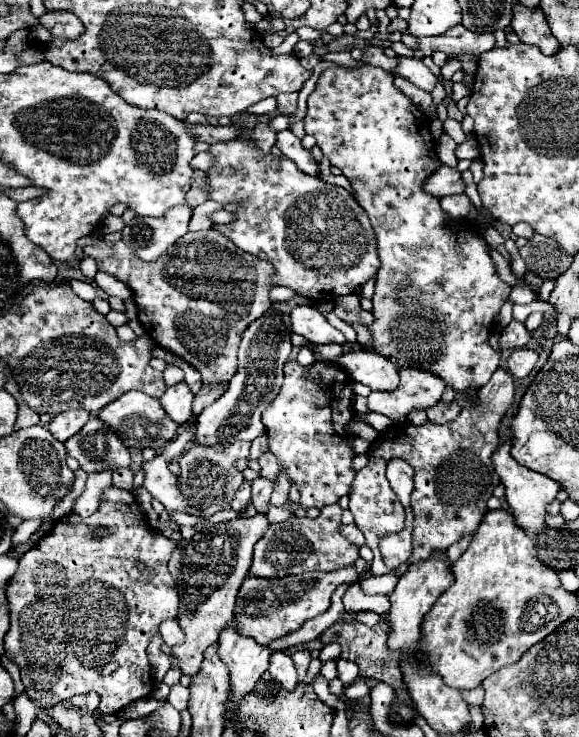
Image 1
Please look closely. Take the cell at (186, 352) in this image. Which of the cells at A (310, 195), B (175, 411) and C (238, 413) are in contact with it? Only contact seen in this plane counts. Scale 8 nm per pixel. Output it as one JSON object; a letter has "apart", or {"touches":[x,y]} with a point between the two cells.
{"A":{"touches":[272,266]},"B":{"touches":[191,406]},"C":{"touches":[237,362]}}

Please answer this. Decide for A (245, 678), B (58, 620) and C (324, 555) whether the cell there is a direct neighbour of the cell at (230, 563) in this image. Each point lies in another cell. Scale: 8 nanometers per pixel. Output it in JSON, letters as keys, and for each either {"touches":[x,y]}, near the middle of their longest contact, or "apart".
{"A":{"touches":[222,630]},"B":{"touches":[175,580]},"C":{"touches":[253,549]}}

